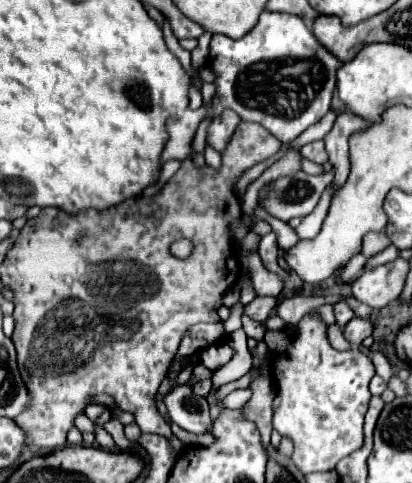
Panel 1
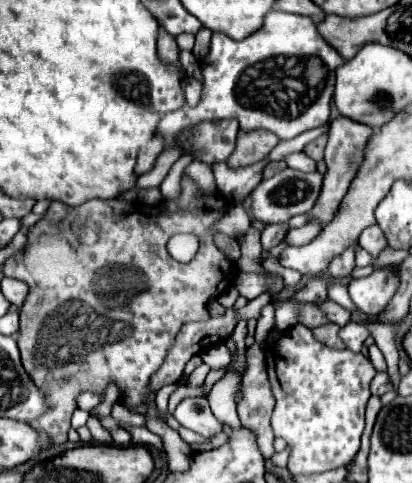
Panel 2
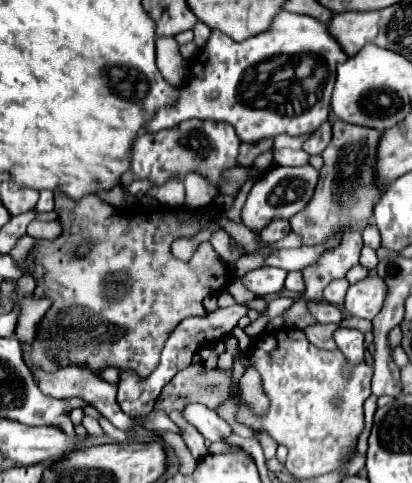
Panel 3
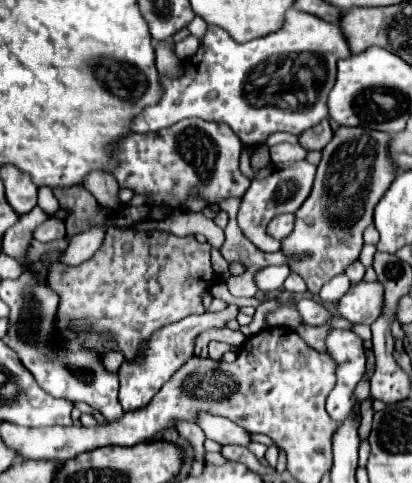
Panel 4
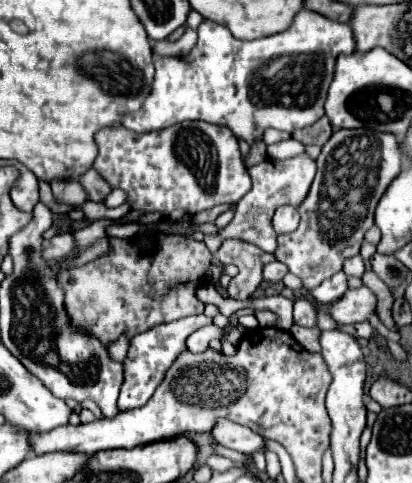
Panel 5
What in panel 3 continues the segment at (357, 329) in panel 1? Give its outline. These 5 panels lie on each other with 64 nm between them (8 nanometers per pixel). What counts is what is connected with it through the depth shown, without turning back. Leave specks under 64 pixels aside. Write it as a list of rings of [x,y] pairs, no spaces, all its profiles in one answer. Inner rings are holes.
[[[338,328],[334,332],[334,340],[338,350],[342,350],[350,360],[350,368],[364,360],[364,332],[356,328]]]

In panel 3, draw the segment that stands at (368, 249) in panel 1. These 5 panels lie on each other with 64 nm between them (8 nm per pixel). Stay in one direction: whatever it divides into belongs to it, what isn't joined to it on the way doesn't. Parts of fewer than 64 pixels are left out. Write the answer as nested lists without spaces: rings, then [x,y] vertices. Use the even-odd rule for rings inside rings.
[[[368,224],[362,232],[362,240],[366,246],[372,246],[374,250],[378,250],[382,244],[380,244],[380,232],[376,228],[376,224]]]

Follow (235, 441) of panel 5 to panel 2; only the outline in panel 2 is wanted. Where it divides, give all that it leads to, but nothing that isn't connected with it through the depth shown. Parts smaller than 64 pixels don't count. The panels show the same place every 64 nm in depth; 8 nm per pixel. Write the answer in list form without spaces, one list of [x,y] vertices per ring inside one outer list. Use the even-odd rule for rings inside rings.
[[[206,398],[180,400],[174,410],[174,418],[180,422],[180,426],[184,426],[204,438],[210,438],[210,436],[222,432],[222,424],[214,418]]]

